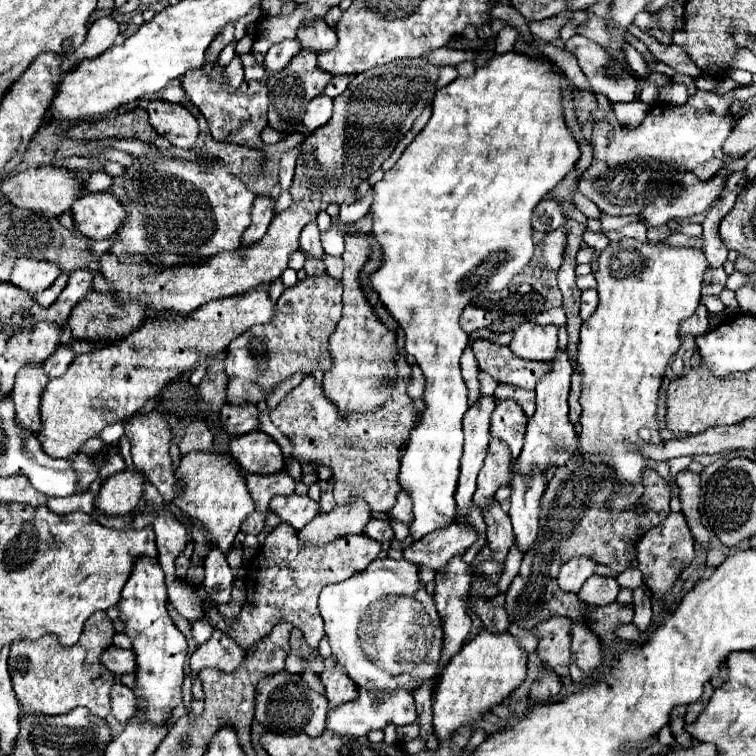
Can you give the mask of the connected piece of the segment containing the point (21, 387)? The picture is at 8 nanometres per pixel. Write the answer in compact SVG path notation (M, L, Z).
M30 362L16 374L16 384L12 390L12 400L16 404L16 420L26 430L38 434L40 430L40 392L48 384L48 374L44 364Z

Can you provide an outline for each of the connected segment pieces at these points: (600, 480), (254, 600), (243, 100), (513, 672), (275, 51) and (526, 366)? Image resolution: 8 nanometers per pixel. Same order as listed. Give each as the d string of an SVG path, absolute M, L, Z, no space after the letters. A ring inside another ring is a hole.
M570 458L568 464L560 466L554 478L548 482L546 492L540 500L540 528L536 542L528 548L522 560L518 576L512 580L506 594L506 612L510 620L518 620L522 628L532 628L548 616L560 615L574 620L586 618L590 628L600 632L602 642L612 642L616 638L614 628L618 624L632 622L632 604L613 602L608 606L594 607L582 602L575 593L558 588L558 568L572 556L592 556L598 564L606 564L614 570L626 570L636 556L636 542L646 530L656 528L664 516L670 512L670 486L652 468L642 472L644 494L634 504L634 508L612 512L608 500L620 492L616 484L614 470L608 464L594 464L580 458ZM644 506L644 510L640 510Z
M280 524L266 536L266 542L260 550L262 558L254 560L252 582L246 584L248 598L240 614L228 620L222 614L216 614L216 606L210 604L206 608L206 616L218 630L230 636L244 650L262 640L278 622L292 622L304 632L308 646L318 648L318 642L324 636L322 618L316 608L320 590L328 584L342 582L356 572L362 572L372 560L376 560L380 550L380 542L372 540L366 534L342 536L328 542L326 546L306 546L300 542L297 531L290 524Z
M214 62L210 70L188 70L182 78L182 86L190 96L192 104L208 120L212 138L218 142L230 142L246 148L260 150L264 146L260 134L268 126L266 108L268 108L268 88L266 82L248 82L244 80L240 88L232 88L224 82L226 70Z
M482 628L462 650L448 662L444 674L438 676L434 688L434 734L438 740L446 740L460 724L474 724L482 712L488 712L494 704L518 688L526 678L528 652L518 646L518 638L510 632L494 632Z
M296 38L284 40L284 42L276 44L276 46L272 46L268 50L266 58L264 58L264 64L266 64L266 70L270 72L270 76L280 72L282 68L286 68L286 64L292 60L292 56L296 56L300 50L302 50L302 46L300 46L300 42Z
M478 338L472 344L478 366L500 384L512 384L524 390L534 390L536 382L550 370L550 364L518 358L508 346Z

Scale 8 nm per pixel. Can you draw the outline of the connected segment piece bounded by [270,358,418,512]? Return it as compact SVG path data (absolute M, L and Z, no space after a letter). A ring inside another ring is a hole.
M406 358L396 360L396 370L398 384L394 386L390 400L374 412L336 412L336 406L326 398L324 388L316 384L312 374L308 374L300 386L290 390L270 412L274 426L278 426L292 442L294 458L320 462L332 468L336 480L336 504L346 504L356 496L362 496L370 504L372 512L388 512L396 504L396 496L400 492L398 470L402 446L408 442L418 416L410 404L410 396L406 394L410 380L410 366Z

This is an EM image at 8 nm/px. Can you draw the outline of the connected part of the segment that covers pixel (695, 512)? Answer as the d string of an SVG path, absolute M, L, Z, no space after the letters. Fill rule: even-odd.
M682 470L676 474L676 486L680 488L680 500L682 500L682 512L688 520L688 526L692 528L694 540L700 542L704 548L709 546L711 533L702 526L700 513L700 474Z

